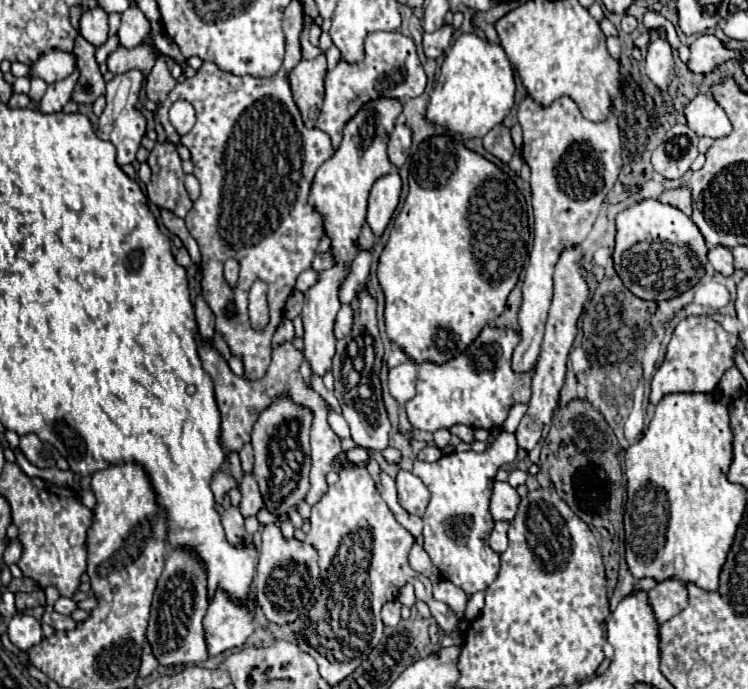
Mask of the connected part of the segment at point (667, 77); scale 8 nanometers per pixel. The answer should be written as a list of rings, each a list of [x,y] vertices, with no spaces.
[[[658,37],[652,39],[648,45],[648,55],[646,55],[646,73],[650,81],[660,89],[666,91],[668,83],[674,77],[674,59],[672,59],[672,47],[666,39]]]

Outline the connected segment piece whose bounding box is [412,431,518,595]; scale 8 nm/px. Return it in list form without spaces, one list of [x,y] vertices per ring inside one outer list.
[[[502,431],[500,437],[482,455],[466,451],[444,455],[434,463],[418,459],[414,461],[412,473],[418,475],[430,489],[430,503],[424,517],[424,549],[434,565],[440,569],[442,579],[452,581],[456,587],[464,589],[466,595],[484,591],[498,575],[500,555],[494,553],[488,545],[490,531],[494,529],[488,501],[496,471],[500,469],[500,465],[516,459],[516,449],[516,437]]]

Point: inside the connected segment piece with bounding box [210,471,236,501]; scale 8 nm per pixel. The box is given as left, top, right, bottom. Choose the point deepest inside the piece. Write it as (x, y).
(221, 482)

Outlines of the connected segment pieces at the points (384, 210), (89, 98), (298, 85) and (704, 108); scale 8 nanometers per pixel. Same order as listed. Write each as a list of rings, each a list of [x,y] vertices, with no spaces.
[[[390,171],[374,183],[368,199],[368,225],[376,237],[380,237],[390,223],[400,199],[400,189],[402,181],[398,171]]]
[[[78,33],[76,45],[74,45],[74,55],[76,55],[78,69],[80,69],[80,79],[74,89],[72,101],[94,103],[96,97],[104,95],[104,87],[106,87],[106,81],[98,69],[96,57],[94,57],[96,47],[90,47],[90,43],[86,43],[86,39],[82,39],[82,35]]]
[[[318,55],[316,59],[302,59],[288,75],[294,101],[302,113],[306,127],[314,127],[318,111],[322,107],[324,75],[326,75],[324,55]]]
[[[698,95],[688,103],[686,119],[688,127],[700,137],[706,135],[712,139],[722,139],[732,133],[732,123],[724,109],[708,95]]]

